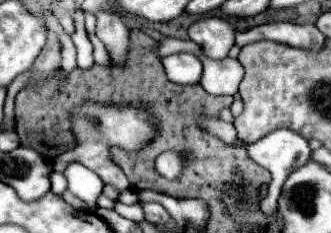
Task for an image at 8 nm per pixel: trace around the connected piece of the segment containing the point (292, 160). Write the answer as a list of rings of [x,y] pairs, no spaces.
[[[274,130],[268,136],[260,138],[254,144],[242,146],[246,148],[248,156],[260,164],[262,168],[270,170],[272,182],[270,182],[270,194],[266,200],[262,200],[261,210],[266,216],[272,216],[276,211],[276,198],[280,194],[280,188],[288,174],[300,166],[304,166],[310,158],[310,146],[308,140],[296,134],[294,130]]]

